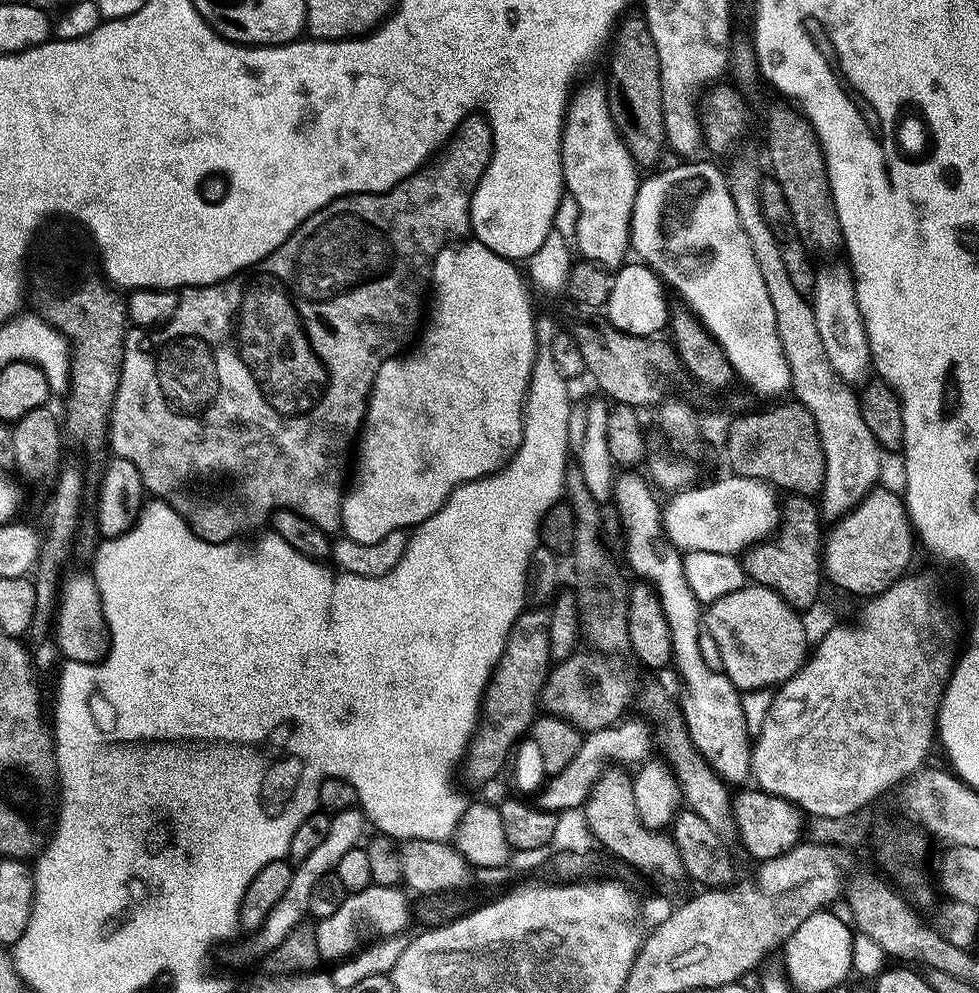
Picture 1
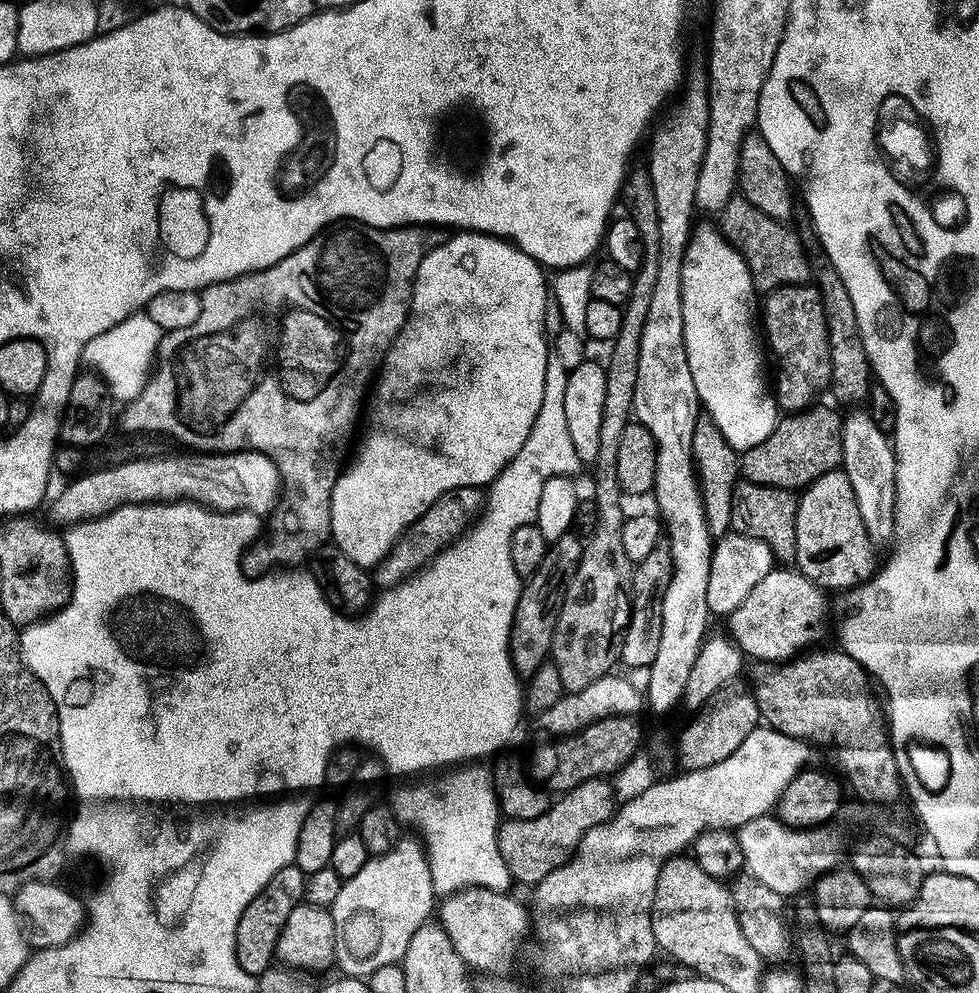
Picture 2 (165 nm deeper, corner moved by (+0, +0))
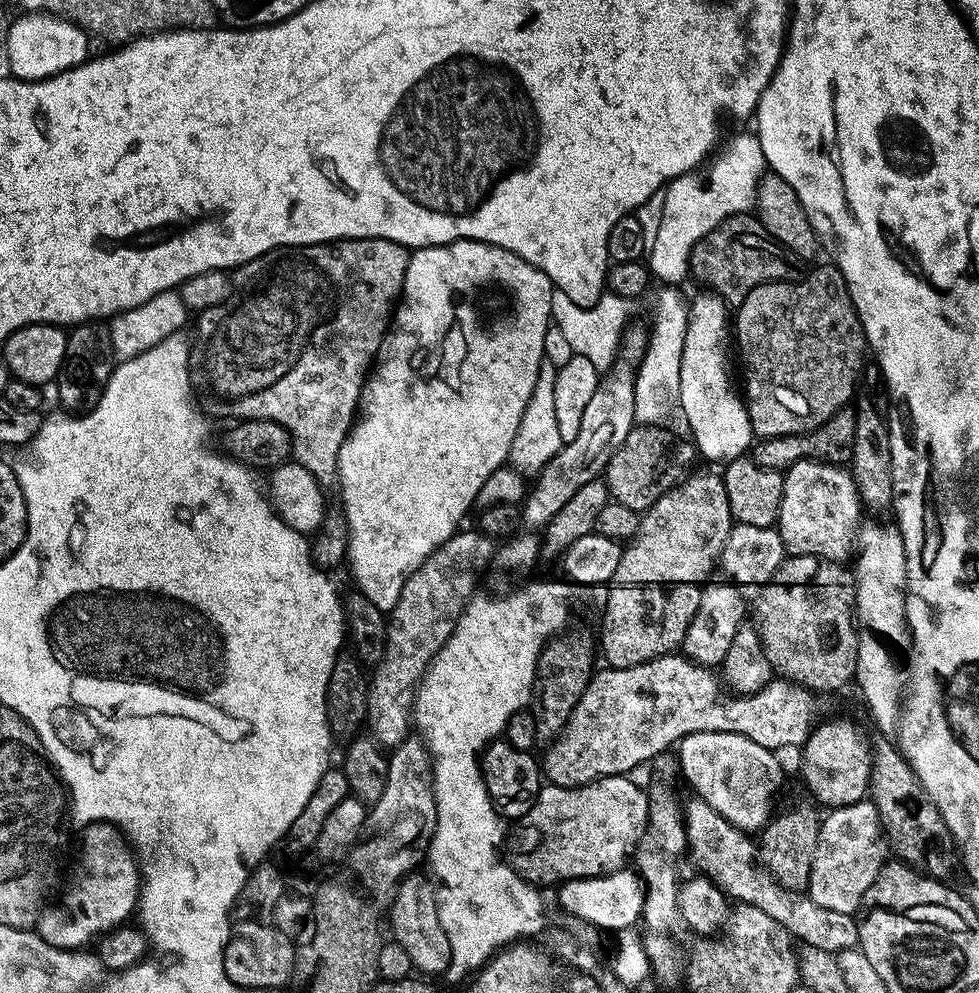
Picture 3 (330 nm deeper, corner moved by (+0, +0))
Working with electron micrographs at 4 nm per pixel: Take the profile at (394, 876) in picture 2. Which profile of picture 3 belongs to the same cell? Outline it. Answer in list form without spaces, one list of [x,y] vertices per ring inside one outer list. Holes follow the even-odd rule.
[[[409,738],[388,756],[388,777],[382,798],[371,805],[366,828],[371,835],[390,838],[396,845],[413,845],[420,836],[431,839],[436,833],[436,793],[432,790],[430,753],[419,739]]]

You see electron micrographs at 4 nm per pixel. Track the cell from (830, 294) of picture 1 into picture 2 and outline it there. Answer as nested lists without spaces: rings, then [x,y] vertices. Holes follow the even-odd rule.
[[[868,410],[849,412],[842,426],[842,470],[854,486],[854,498],[858,498],[858,510],[873,545],[887,545],[896,535],[896,449],[889,433],[878,428]]]

